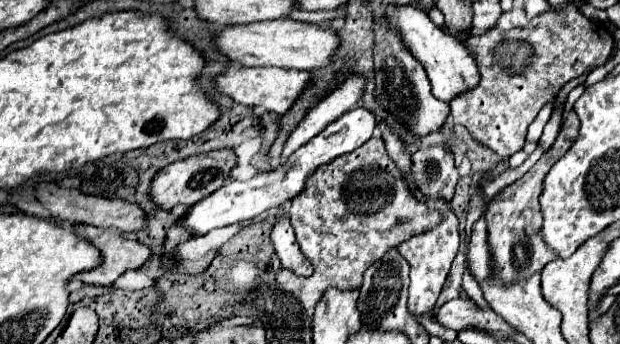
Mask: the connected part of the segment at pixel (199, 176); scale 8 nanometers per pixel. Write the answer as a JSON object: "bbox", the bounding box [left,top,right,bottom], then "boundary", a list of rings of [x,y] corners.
{"bbox":[147,150,237,210],"boundary":[[[215,150],[215,152],[207,152],[207,154],[189,156],[185,160],[173,162],[173,164],[165,166],[163,170],[159,170],[155,174],[155,178],[151,180],[147,196],[153,202],[153,206],[159,208],[159,210],[171,210],[171,208],[175,208],[179,204],[193,206],[193,202],[199,202],[201,198],[205,198],[213,190],[217,190],[223,184],[225,174],[235,164],[237,164],[237,156],[233,154],[233,150]]]}

